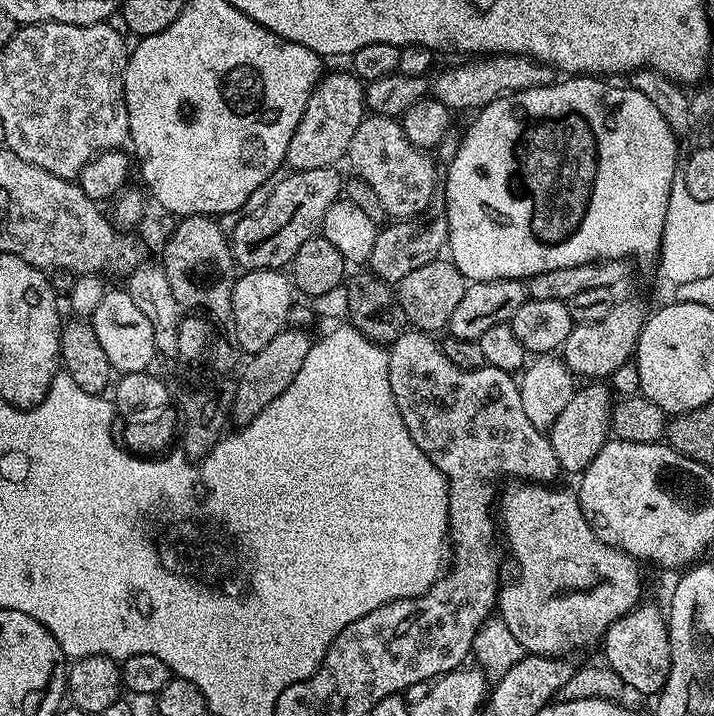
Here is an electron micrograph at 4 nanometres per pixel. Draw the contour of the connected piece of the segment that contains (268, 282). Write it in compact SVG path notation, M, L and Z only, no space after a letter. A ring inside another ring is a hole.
M253 268L237 275L233 286L233 324L237 349L241 353L251 354L267 346L274 339L274 334L278 334L288 324L293 303L294 285L283 271Z

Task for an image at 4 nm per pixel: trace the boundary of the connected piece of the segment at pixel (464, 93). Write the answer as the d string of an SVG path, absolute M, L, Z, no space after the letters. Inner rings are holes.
M498 52L487 58L468 58L465 64L456 64L445 72L437 71L430 84L431 99L442 102L453 113L459 114L467 108L479 110L512 92L521 92L527 88L541 88L553 83L554 69L550 64L542 64L531 56Z

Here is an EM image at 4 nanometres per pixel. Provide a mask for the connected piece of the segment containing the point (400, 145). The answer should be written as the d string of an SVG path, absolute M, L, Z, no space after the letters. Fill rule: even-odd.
M365 115L358 130L354 130L354 138L350 138L346 160L352 163L352 172L368 182L378 194L378 200L389 217L409 220L411 216L425 212L437 195L438 165L435 159L406 138L404 127L397 117Z

